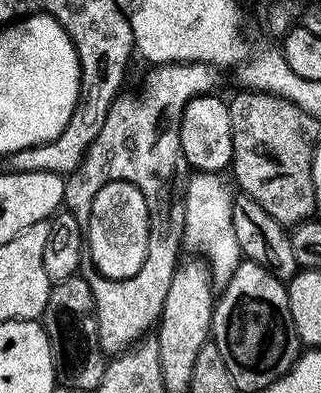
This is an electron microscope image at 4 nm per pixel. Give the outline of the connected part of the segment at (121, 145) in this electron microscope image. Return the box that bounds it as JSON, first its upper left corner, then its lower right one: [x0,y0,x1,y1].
[63,63,218,321]

